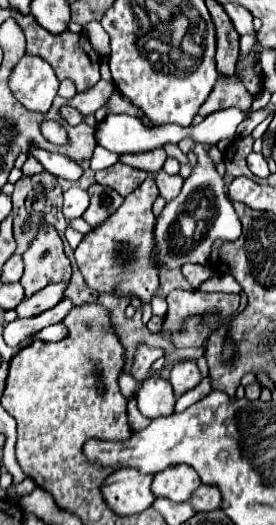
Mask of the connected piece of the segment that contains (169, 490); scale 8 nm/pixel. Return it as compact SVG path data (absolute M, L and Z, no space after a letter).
M171 466L153 480L153 494L173 502L189 502L191 494L201 486L199 474L191 466Z

